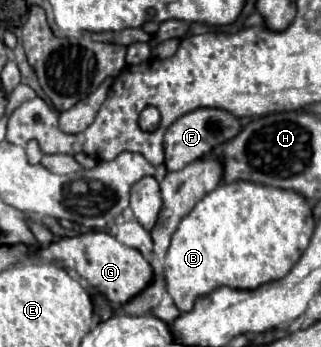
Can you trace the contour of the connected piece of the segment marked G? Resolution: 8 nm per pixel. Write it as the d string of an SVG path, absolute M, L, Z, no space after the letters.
M91 230L87 234L75 236L75 238L67 238L67 240L59 240L55 242L51 248L47 248L49 254L53 256L65 256L65 262L73 262L71 266L75 270L83 268L83 278L99 292L105 294L111 304L127 304L129 300L133 300L137 294L141 294L149 282L153 280L153 268L151 264L143 258L141 252L137 252L135 248L129 248L125 244L121 244L115 236L111 236L109 232L101 232L101 230Z

